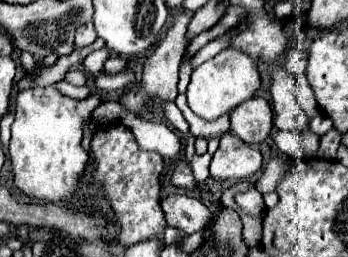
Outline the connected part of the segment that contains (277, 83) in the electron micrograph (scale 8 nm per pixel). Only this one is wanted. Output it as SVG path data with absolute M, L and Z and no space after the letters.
M282 66L272 68L272 108L276 112L274 126L278 130L308 130L310 118L300 110L292 94L294 80Z

